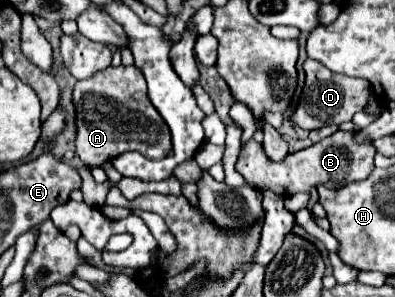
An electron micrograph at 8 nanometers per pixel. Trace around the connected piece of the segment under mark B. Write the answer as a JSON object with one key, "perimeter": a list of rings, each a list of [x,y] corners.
{"perimeter":[[[337,130],[333,136],[325,138],[325,142],[313,144],[305,150],[287,154],[285,160],[281,162],[273,162],[265,156],[261,144],[257,144],[255,140],[249,140],[247,144],[243,144],[239,160],[235,164],[237,172],[255,188],[261,186],[269,186],[271,190],[279,190],[279,194],[295,194],[295,192],[305,192],[309,194],[311,188],[317,186],[325,186],[329,190],[339,190],[341,186],[347,186],[351,182],[357,180],[365,180],[371,172],[373,172],[373,156],[375,156],[375,148],[371,142],[365,144],[357,144],[353,142],[353,134],[355,132],[341,132]]]}

